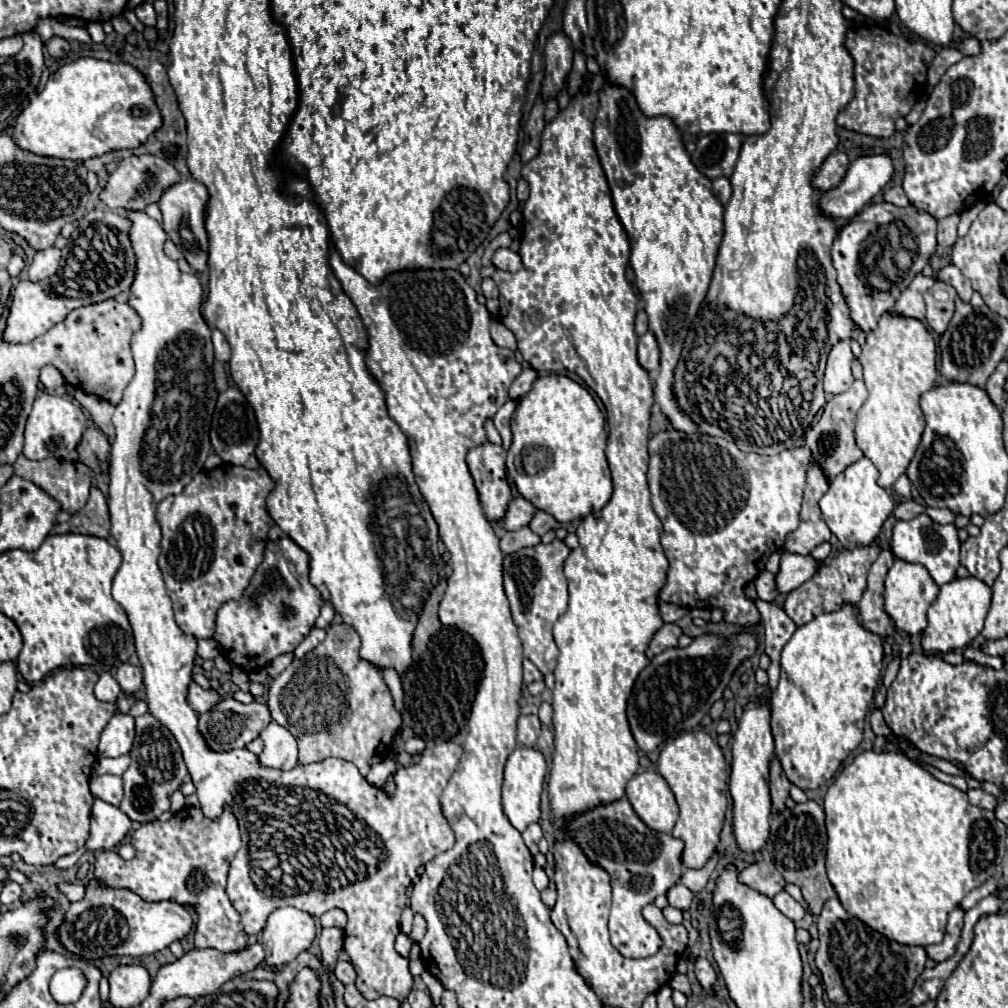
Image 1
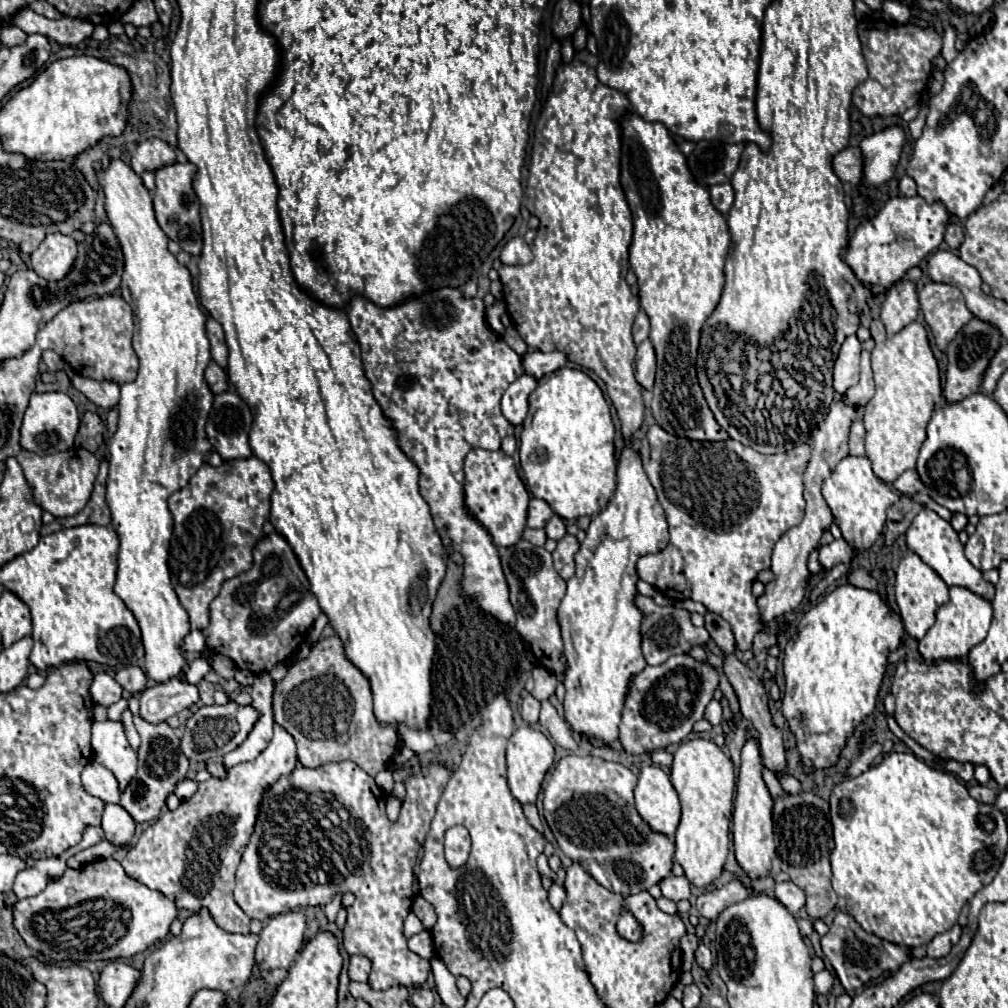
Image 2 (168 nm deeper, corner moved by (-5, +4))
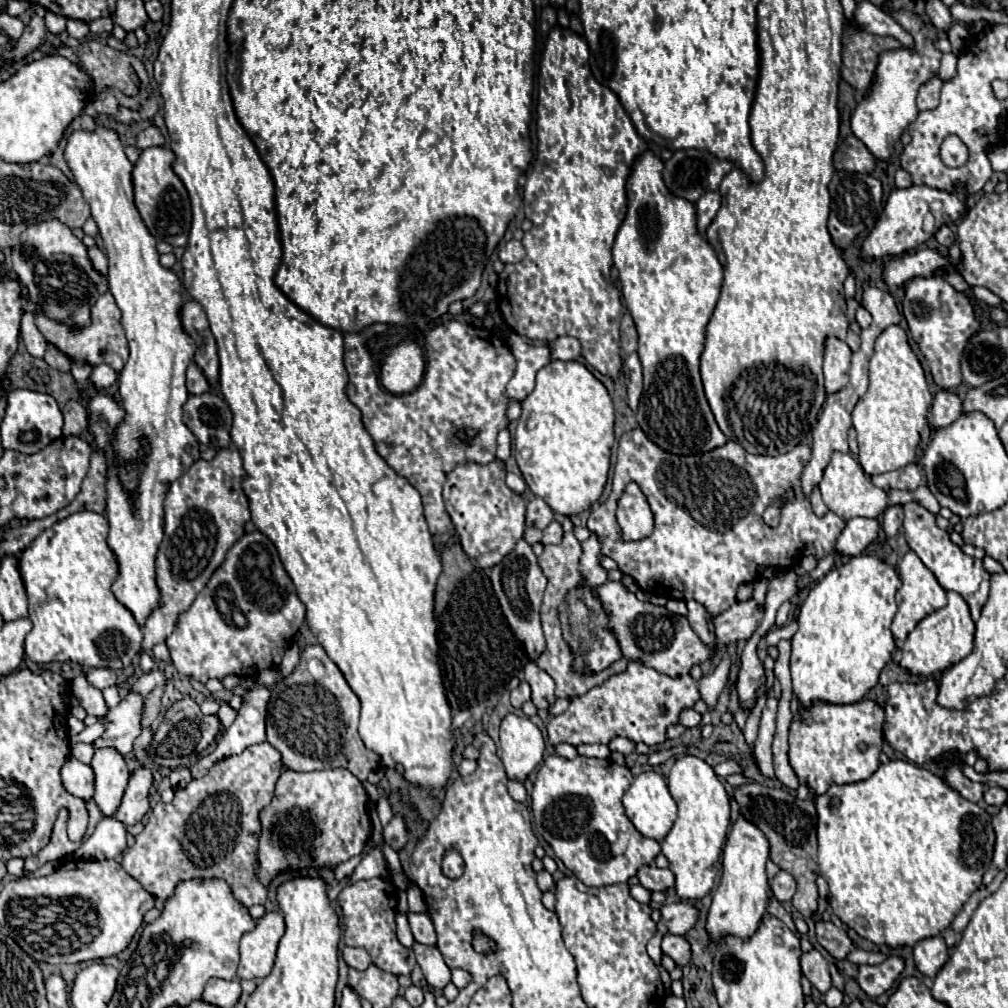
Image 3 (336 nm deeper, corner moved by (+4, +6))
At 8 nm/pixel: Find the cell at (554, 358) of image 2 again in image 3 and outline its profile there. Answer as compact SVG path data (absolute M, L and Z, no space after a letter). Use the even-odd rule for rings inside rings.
M560 336L550 344L552 360L576 360L580 356L580 342L572 336Z

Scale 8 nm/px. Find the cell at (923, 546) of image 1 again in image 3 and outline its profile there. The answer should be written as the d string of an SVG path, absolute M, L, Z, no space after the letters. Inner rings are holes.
M910 502L910 504L904 504L902 508L904 508L904 514L906 514L904 516L904 534L906 534L906 540L908 540L908 546L932 570L932 574L936 576L936 580L940 582L940 586L944 590L954 590L966 600L966 604L970 608L970 614L972 614L972 620L978 622L980 610L986 604L988 590L990 590L990 574L984 570L982 562L972 558L972 556L966 556L960 550L960 546L952 544L948 532L940 530L936 526L934 514L930 514L924 506L920 506L916 502Z

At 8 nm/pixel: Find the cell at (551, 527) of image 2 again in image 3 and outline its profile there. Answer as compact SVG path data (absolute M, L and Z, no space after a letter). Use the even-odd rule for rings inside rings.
M554 520L554 522L544 530L542 544L558 544L558 542L562 542L562 536L564 536L564 530L562 530L560 522Z

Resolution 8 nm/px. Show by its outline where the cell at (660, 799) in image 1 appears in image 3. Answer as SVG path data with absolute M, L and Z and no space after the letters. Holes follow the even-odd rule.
M652 770L650 772L642 772L640 776L636 776L634 784L626 790L626 794L622 798L622 804L624 804L626 816L630 818L630 822L646 838L662 842L664 836L670 832L670 828L676 822L676 804L674 804L670 792L668 792L666 780L660 774L652 772Z

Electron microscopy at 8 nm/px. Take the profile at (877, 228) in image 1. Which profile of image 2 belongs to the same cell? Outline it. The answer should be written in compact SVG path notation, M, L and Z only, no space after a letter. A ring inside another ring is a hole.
M895 196L885 202L875 218L861 222L851 234L841 258L855 272L857 280L871 290L873 296L887 294L913 266L919 266L943 242L943 232L949 222L949 212L943 204L927 204L921 196Z

